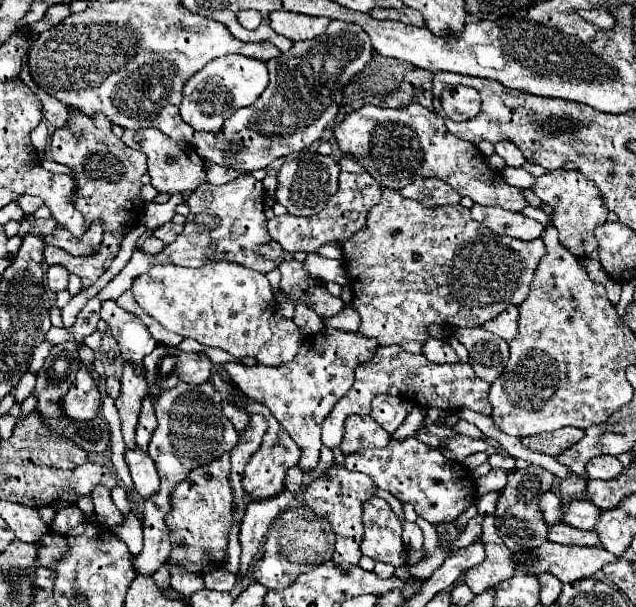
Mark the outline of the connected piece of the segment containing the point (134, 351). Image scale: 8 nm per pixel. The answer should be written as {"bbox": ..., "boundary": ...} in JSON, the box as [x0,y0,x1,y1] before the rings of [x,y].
{"bbox":[101,300,155,374],"boundary":[[[113,300],[103,302],[101,318],[111,328],[111,334],[121,348],[121,356],[125,360],[131,360],[143,374],[143,358],[153,352],[155,346],[155,340],[151,338],[147,326],[133,314],[127,314],[127,310],[119,310]]]}

